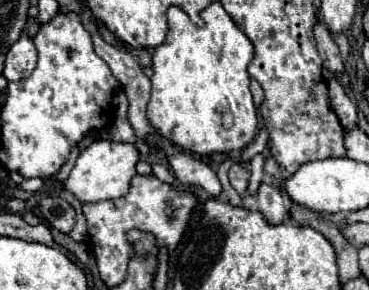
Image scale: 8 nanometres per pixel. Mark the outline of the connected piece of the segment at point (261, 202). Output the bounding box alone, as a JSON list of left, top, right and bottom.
[258,182,288,226]

